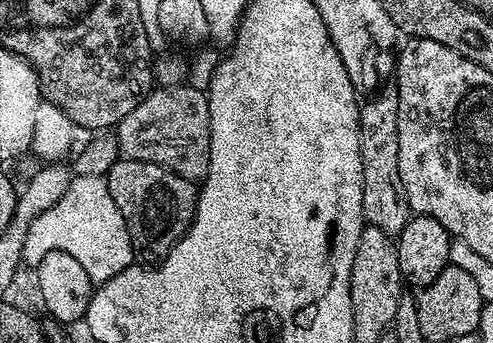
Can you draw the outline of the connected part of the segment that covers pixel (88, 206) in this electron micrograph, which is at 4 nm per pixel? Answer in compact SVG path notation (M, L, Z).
M74 176L63 196L33 220L23 243L22 262L36 267L43 255L51 251L67 251L67 255L79 261L94 283L110 281L134 264L131 235L123 223L123 215L119 215L119 207L115 207L115 199L111 199L109 184L104 176Z

